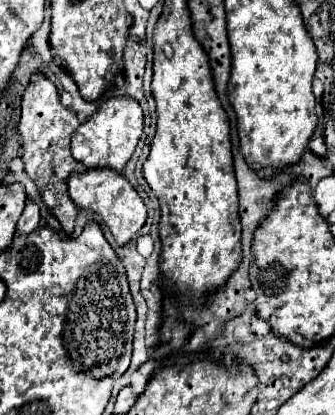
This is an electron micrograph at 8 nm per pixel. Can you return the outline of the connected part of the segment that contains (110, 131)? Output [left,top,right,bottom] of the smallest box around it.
[71,97,143,173]

